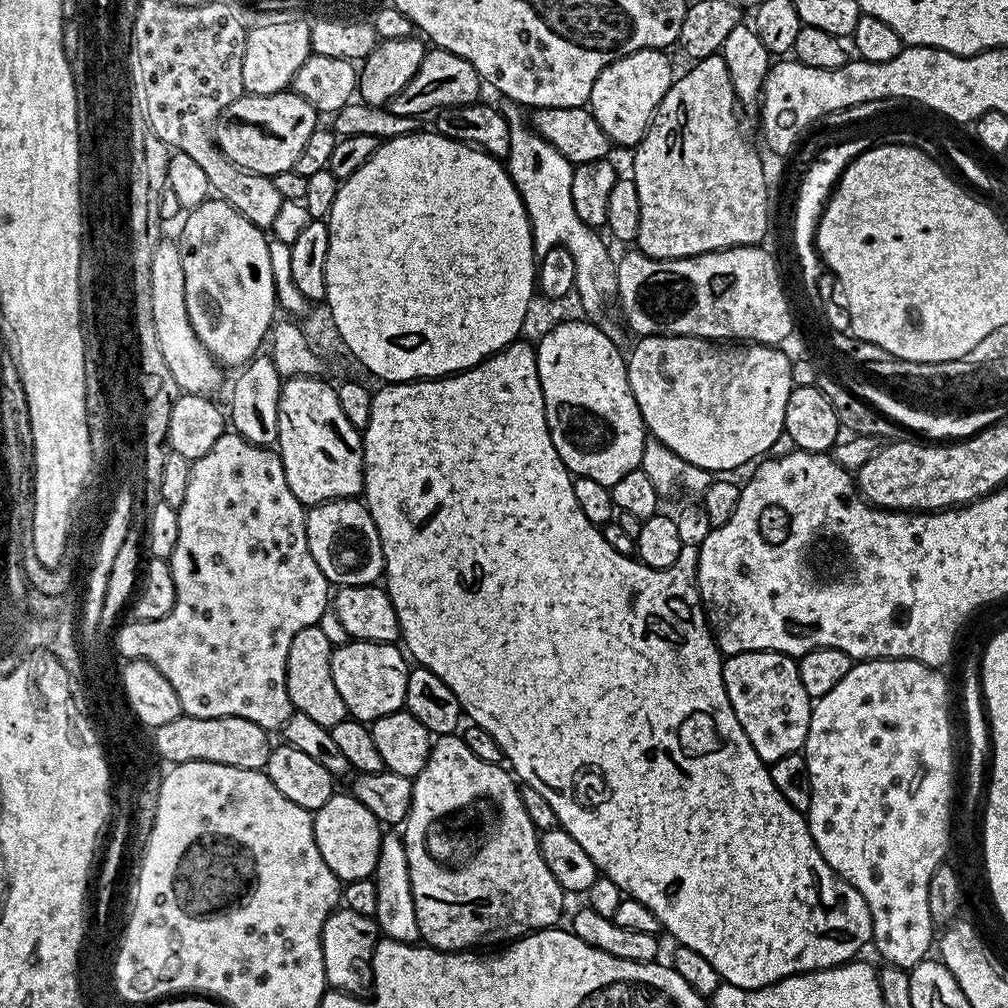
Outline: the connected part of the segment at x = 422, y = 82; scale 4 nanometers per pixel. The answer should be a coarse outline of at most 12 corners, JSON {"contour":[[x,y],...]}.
{"contour":[[425,51],[390,102],[423,117],[481,99],[479,74],[458,54]]}

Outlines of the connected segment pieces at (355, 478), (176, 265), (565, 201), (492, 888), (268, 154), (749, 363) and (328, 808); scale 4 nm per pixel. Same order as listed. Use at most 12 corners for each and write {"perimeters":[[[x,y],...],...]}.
{"perimeters":[[[319,375],[280,385],[276,444],[305,506],[364,490],[364,442]],[[161,239],[150,262],[150,306],[179,391],[211,397],[221,365],[186,314],[182,254]],[[517,105],[506,172],[530,218],[537,253],[574,257],[583,315],[610,342],[616,265],[599,231],[578,218],[573,165],[533,132]],[[433,739],[402,835],[441,952],[561,923],[507,767]],[[285,90],[240,96],[217,120],[220,153],[263,176],[291,172],[318,127]],[[642,336],[645,429],[705,472],[782,440],[783,347]],[[351,794],[312,817],[326,866],[367,880],[382,825]]]}

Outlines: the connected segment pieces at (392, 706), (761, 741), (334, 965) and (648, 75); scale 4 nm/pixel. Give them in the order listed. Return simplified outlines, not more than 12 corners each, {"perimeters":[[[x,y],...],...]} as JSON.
{"perimeters":[[[396,644],[332,649],[349,717],[401,711],[409,661]],[[781,652],[724,660],[730,706],[772,765],[801,751],[813,697]],[[343,906],[322,926],[328,988],[367,997],[382,933]],[[643,48],[598,74],[590,110],[613,145],[635,146],[674,79]]]}

